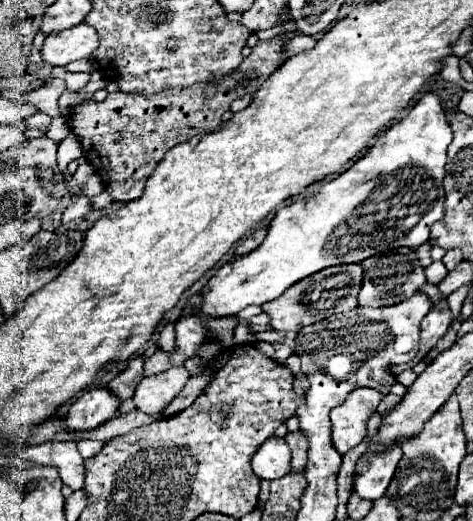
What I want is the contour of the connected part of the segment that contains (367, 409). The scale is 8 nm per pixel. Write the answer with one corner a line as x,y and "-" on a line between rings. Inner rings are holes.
371,388
353,390
347,400
331,410
333,422
333,446
339,454
345,454
353,446
361,444
367,436
367,420
377,410
383,394

